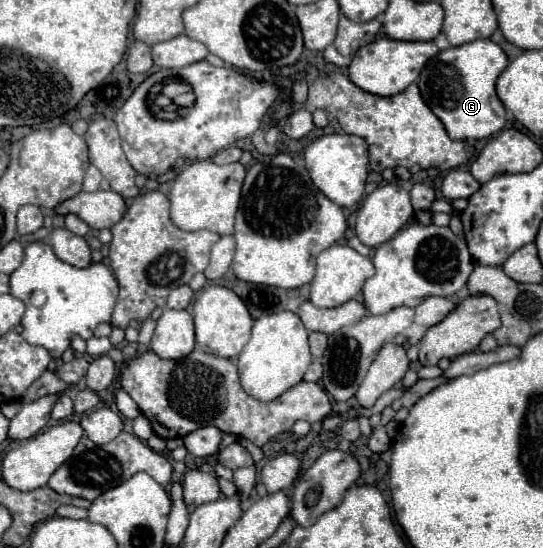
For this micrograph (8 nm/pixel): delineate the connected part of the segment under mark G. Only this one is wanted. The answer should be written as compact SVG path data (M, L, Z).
M490 38L474 40L432 56L420 78L418 88L426 106L440 118L446 132L454 140L488 139L506 124L506 110L496 96L496 78L508 66L508 56Z

